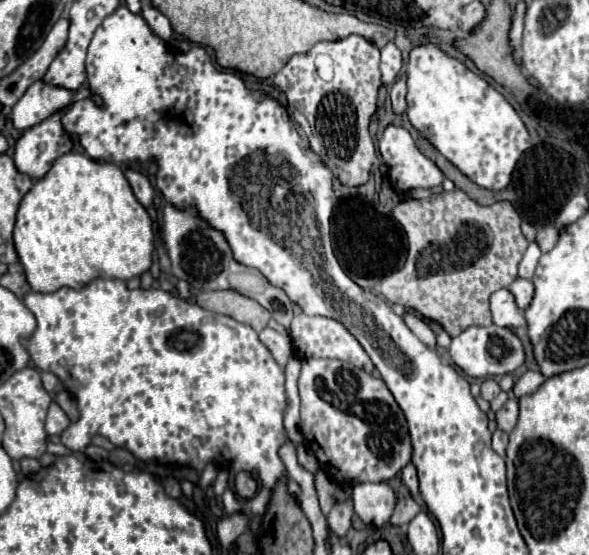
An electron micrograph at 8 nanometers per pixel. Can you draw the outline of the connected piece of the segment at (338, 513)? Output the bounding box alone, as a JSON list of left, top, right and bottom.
[327,499,353,538]

